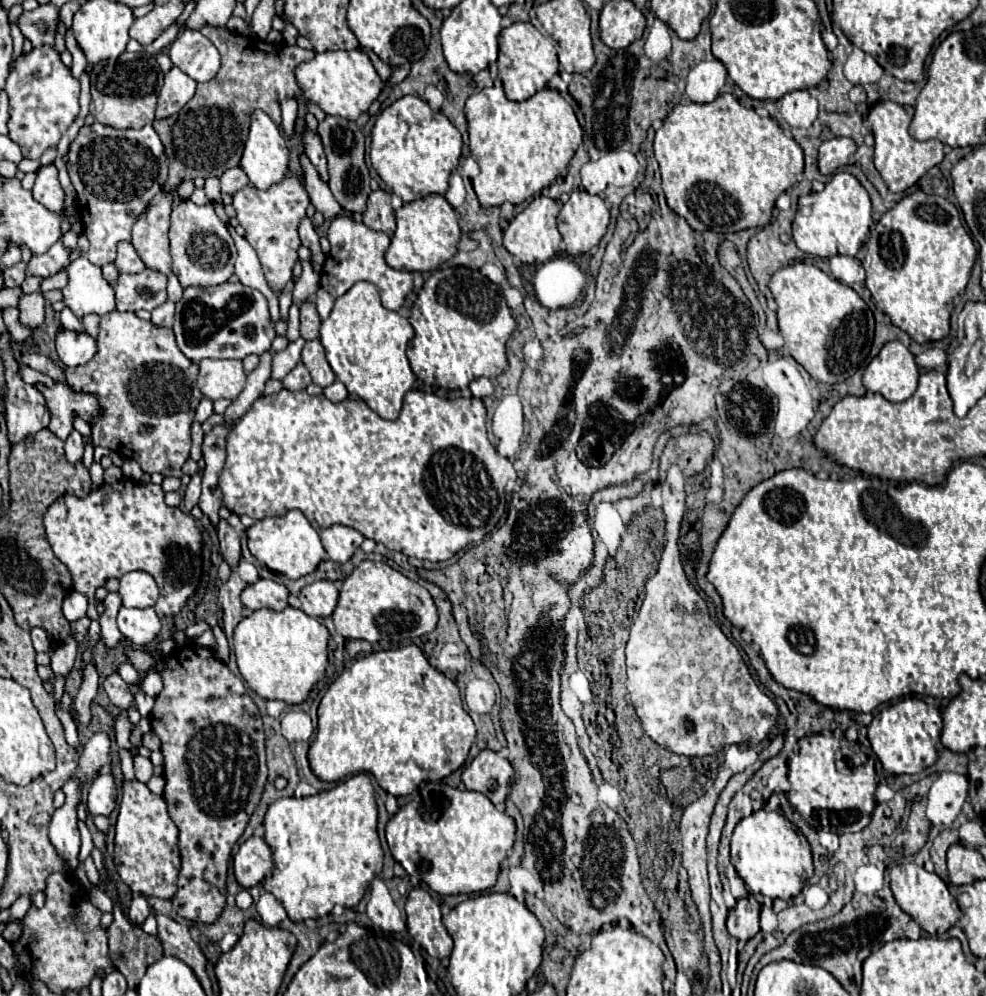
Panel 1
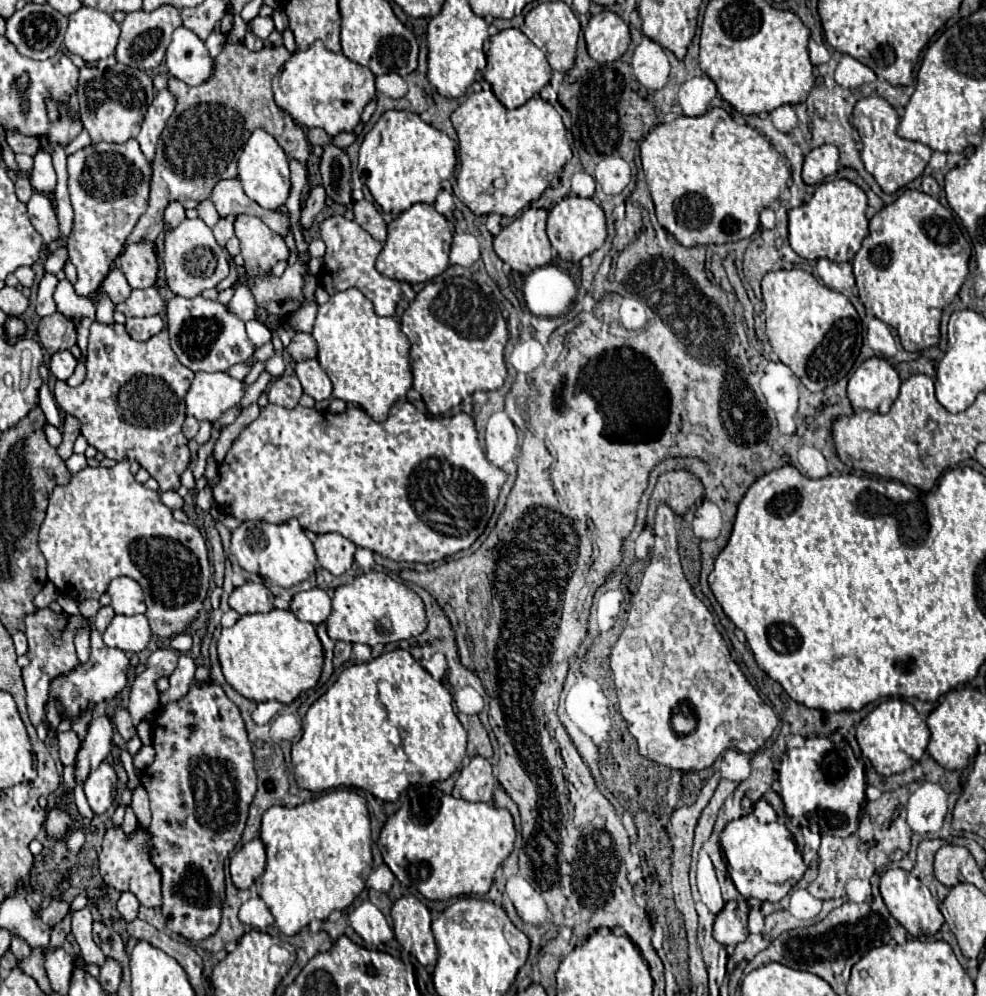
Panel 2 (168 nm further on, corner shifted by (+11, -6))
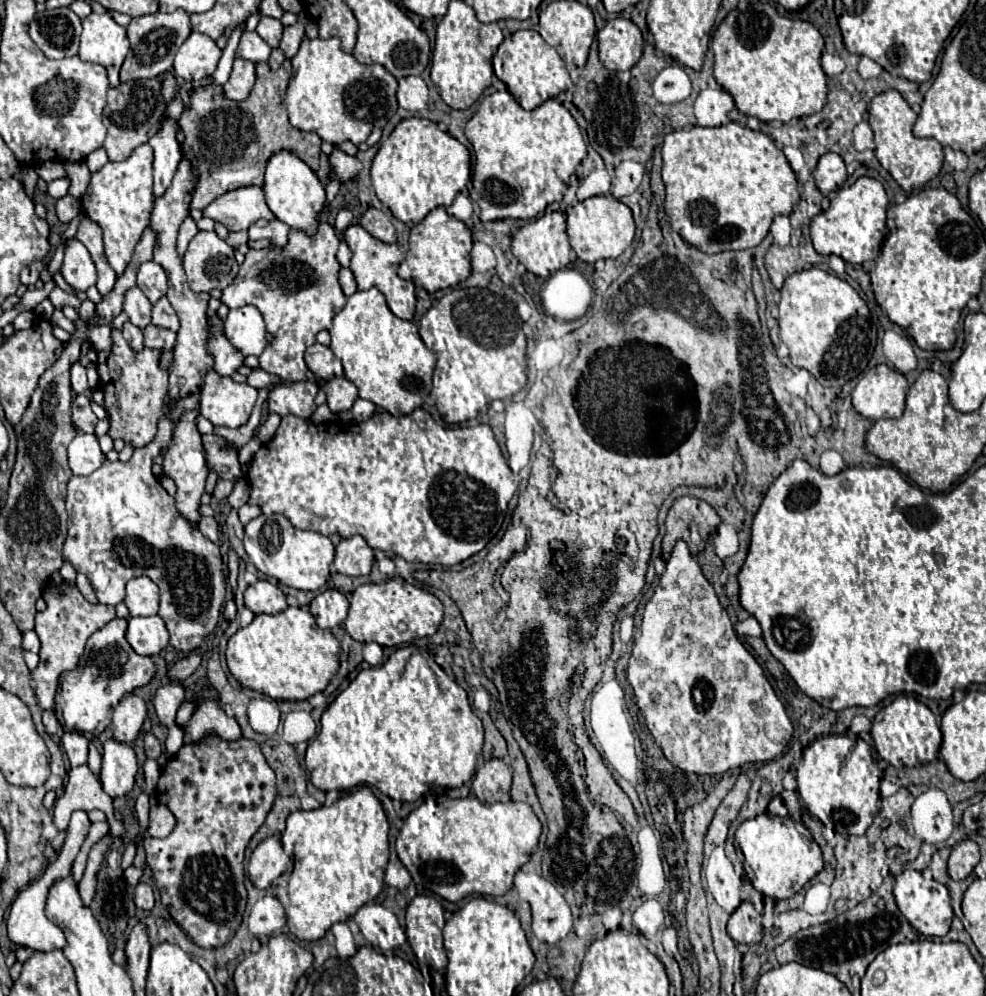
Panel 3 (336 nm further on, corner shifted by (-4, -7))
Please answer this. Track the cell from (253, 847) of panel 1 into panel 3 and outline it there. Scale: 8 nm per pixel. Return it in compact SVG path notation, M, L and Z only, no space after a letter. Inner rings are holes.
M268 837L252 851L248 877L258 889L268 889L272 881L278 879L280 873L284 873L290 867L290 863L292 859L284 853L280 839Z

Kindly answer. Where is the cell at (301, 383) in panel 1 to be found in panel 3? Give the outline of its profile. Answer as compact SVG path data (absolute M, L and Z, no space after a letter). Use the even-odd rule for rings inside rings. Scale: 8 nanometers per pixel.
M296 381L296 383L282 383L274 385L268 397L270 413L278 415L298 415L310 417L316 411L314 397L318 393L318 385L312 381Z

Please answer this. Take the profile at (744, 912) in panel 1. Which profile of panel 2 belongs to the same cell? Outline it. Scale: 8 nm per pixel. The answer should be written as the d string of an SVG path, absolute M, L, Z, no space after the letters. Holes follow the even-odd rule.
M727 902L725 908L717 914L713 926L713 938L723 946L735 946L749 936L747 920L739 916L737 902Z

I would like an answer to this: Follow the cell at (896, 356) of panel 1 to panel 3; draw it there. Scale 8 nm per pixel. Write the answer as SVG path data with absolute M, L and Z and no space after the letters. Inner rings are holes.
M876 365L854 387L852 405L870 421L898 419L904 413L908 387L910 385L900 371L890 369L888 365Z

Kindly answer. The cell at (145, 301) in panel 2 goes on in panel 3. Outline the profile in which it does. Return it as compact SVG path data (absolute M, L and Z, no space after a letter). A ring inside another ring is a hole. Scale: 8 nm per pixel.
M160 297L160 301L156 301L152 305L152 323L158 325L158 327L172 329L172 331L176 331L180 327L176 311L172 309L172 305L170 305L170 301L166 297Z

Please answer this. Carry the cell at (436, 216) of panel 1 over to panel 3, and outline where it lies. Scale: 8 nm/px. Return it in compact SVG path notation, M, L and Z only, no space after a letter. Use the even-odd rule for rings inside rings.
M436 207L410 229L408 253L398 267L398 275L402 279L414 281L416 285L422 285L428 293L458 285L472 273L470 249L472 249L472 231L462 221L448 215L444 207Z

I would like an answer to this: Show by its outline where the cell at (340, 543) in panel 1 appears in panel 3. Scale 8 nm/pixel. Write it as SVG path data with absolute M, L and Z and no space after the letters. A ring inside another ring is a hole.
M352 535L342 539L336 545L336 557L333 560L333 569L344 575L368 575L374 563L374 551L360 535Z

